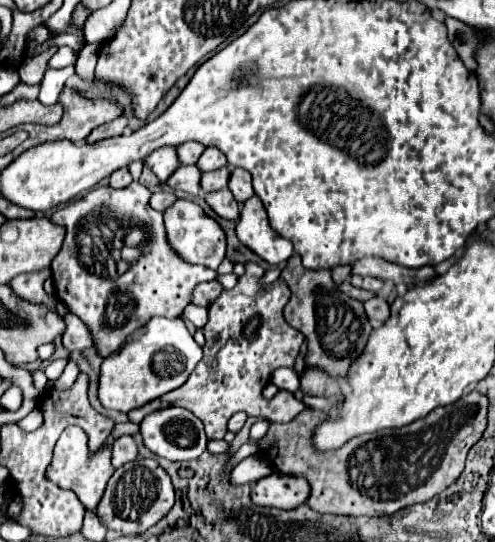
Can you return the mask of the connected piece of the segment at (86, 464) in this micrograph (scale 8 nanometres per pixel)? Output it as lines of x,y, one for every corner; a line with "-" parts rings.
67,426
63,430
61,438
57,440
47,478
61,488
73,490
85,508
97,508
97,502
101,500
107,480
111,478
113,472
115,472
115,468
111,466
111,448
107,448
107,444
103,444
95,454
89,454
87,434
79,426

